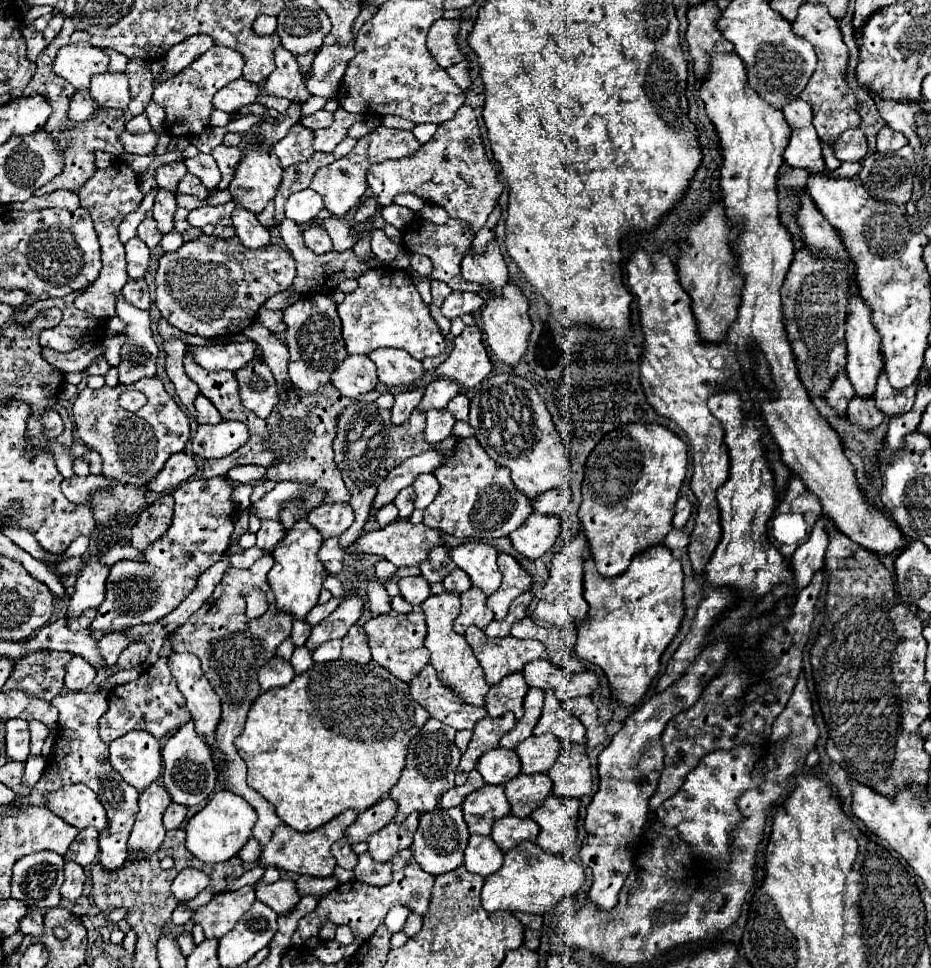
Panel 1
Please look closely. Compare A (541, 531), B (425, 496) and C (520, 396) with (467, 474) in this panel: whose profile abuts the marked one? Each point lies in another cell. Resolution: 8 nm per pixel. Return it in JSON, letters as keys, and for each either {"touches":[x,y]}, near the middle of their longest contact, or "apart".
{"A":{"touches":[521,524]},"B":{"touches":[437,492]},"C":{"touches":[505,467]}}

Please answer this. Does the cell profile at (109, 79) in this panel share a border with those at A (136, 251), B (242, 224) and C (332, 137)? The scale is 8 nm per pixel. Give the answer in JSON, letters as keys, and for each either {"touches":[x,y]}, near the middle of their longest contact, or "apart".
{"A":"apart","B":"apart","C":"apart"}

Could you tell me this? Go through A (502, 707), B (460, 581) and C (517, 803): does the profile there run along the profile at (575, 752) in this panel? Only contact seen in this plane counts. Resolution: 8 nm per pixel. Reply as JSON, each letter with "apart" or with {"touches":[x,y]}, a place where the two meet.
{"A":"apart","B":"apart","C":{"touches":[551,781]}}

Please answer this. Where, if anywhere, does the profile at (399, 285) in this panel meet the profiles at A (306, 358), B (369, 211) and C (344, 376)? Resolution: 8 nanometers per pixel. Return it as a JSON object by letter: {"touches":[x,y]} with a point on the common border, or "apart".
{"A":{"touches":[341,330]},"B":"apart","C":{"touches":[358,354]}}

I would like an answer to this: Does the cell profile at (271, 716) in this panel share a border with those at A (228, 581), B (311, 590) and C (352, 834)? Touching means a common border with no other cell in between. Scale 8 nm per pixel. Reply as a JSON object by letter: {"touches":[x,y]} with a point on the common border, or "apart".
{"A":{"touches":[246,765]},"B":"apart","C":{"touches":[373,804]}}

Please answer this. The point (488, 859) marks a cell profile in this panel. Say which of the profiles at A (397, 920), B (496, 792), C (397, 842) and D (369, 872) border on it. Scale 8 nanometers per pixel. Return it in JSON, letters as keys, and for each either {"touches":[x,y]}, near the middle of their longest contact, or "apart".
{"A":"apart","B":{"touches":[480,835]},"C":"apart","D":"apart"}

